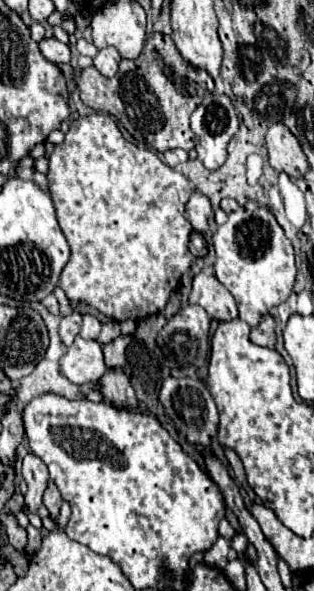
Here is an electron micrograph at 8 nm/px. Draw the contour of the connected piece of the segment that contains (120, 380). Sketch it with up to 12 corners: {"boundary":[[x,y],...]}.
{"boundary":[[121,369],[99,379],[103,401],[115,407],[137,405],[135,391]]}

